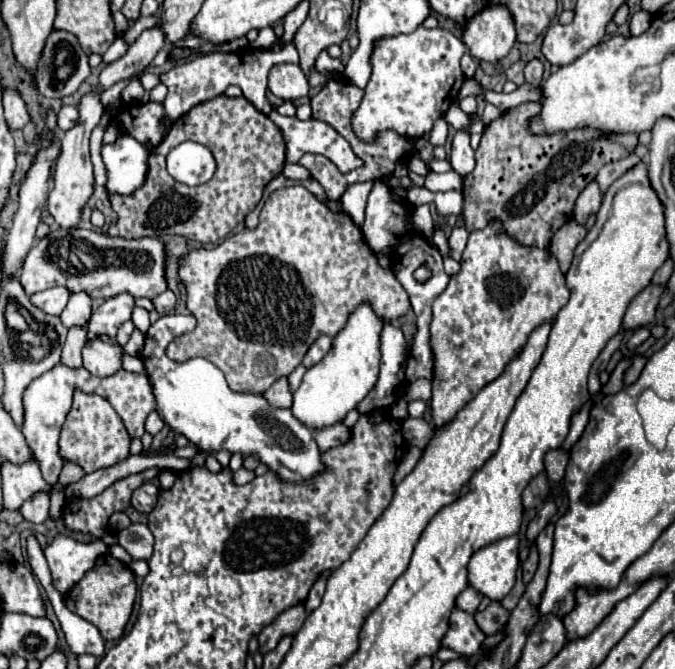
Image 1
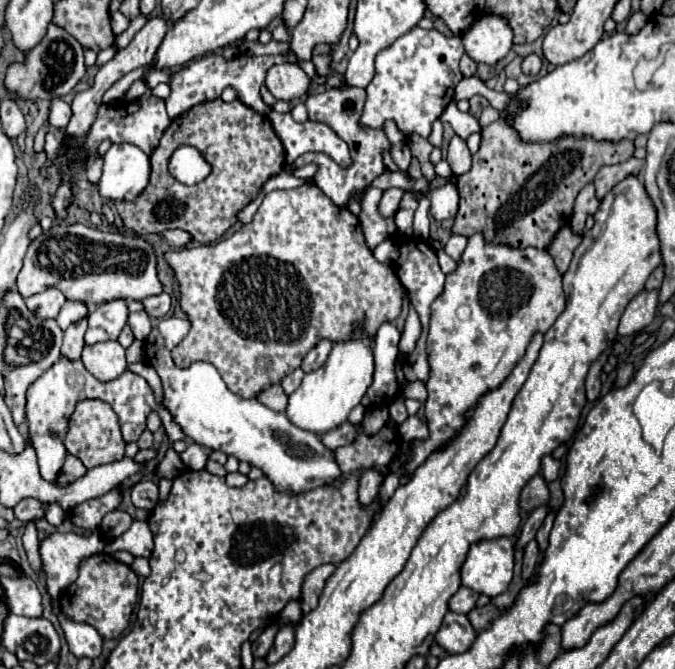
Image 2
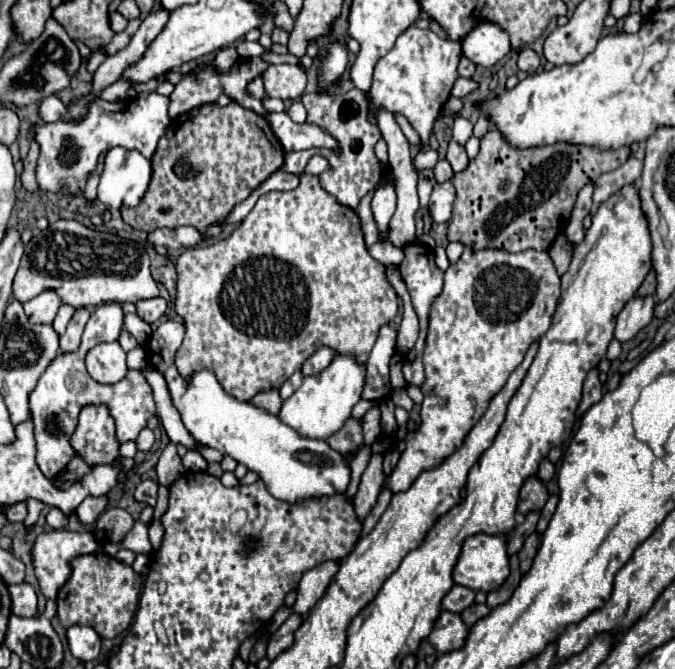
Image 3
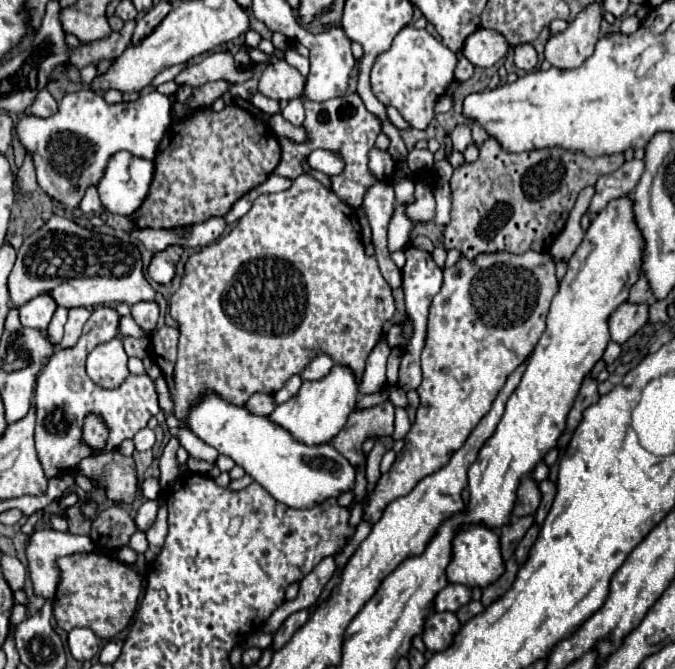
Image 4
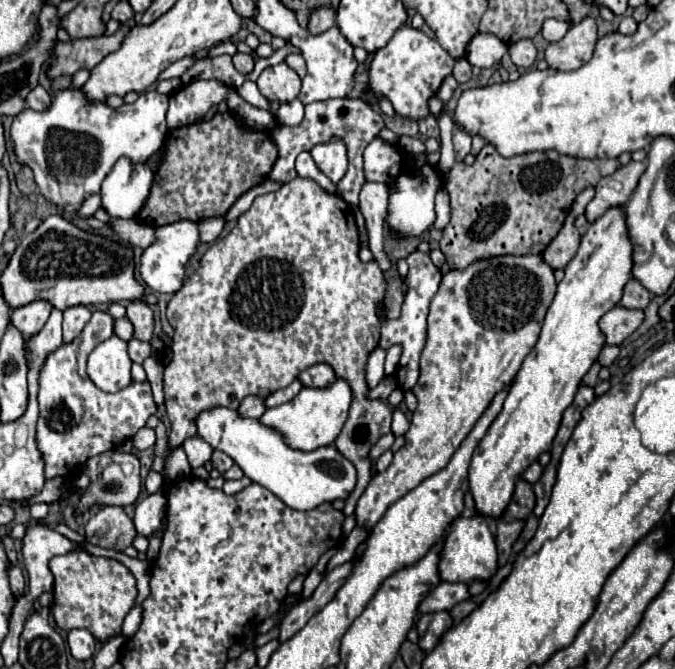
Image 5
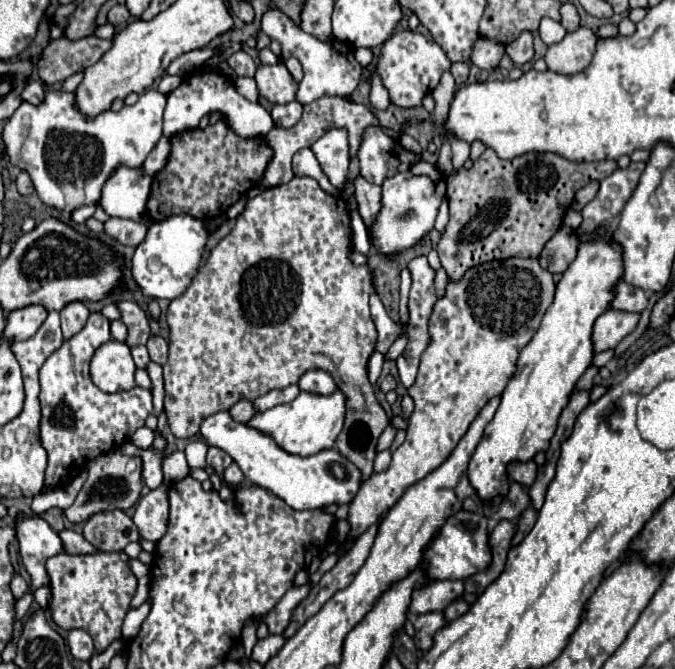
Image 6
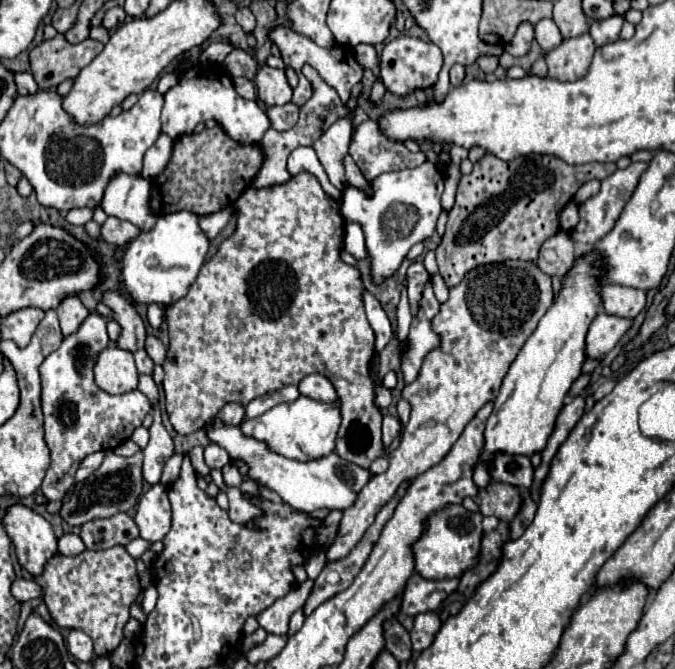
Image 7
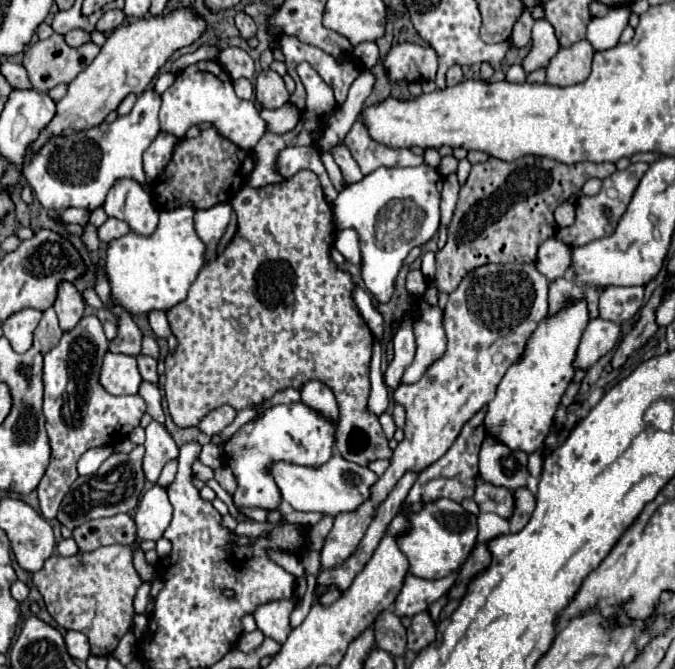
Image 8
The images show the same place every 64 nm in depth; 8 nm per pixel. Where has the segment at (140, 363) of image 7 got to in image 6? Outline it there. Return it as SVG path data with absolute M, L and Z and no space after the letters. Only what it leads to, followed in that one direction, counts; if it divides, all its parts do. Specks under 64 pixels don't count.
M134 346L134 348L132 348L132 358L134 358L134 362L136 362L138 368L146 368L146 364L148 364L148 360L150 360L146 346Z

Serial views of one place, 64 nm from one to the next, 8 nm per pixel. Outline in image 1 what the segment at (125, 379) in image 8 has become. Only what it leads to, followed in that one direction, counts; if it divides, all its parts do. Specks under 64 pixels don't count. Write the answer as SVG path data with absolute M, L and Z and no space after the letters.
M88 340L82 348L84 368L94 376L110 376L122 366L120 352L122 348L114 348L102 340Z

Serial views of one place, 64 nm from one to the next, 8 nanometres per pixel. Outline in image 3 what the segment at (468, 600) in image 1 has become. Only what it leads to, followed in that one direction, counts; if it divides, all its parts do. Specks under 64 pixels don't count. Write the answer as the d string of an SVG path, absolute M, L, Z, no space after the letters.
M456 584L456 586L448 592L448 596L442 600L442 608L448 610L448 612L460 614L462 610L466 610L466 608L470 608L470 606L474 604L474 596L476 596L474 590Z

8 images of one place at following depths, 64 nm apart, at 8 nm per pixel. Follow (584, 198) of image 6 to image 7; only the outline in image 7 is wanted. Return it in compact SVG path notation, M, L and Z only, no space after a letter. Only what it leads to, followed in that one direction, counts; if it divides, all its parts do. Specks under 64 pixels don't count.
M590 180L590 182L586 182L586 184L576 192L574 202L576 202L576 204L582 204L582 202L586 202L588 198L596 196L598 190L600 190L600 180Z

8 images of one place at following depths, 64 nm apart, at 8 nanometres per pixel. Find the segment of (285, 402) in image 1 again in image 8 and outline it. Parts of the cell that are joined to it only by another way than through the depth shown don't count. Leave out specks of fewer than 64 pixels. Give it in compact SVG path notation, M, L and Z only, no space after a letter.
M226 404L226 406L220 406L220 408L212 410L212 412L200 422L198 428L200 428L202 432L206 432L208 436L214 436L214 434L222 432L226 426L230 426L230 424L234 422L234 418L236 418L236 410Z

